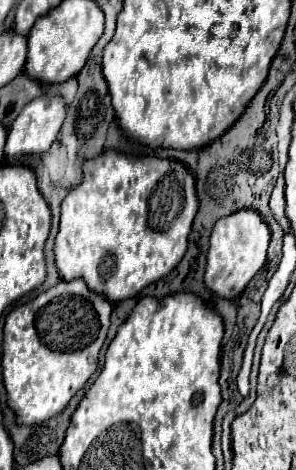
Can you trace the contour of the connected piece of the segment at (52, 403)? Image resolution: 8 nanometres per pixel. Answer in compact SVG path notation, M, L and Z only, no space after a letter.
M84 279L60 281L52 289L40 293L34 301L24 303L8 313L2 343L2 375L8 405L14 409L18 425L38 425L62 413L74 393L86 385L86 381L98 369L98 355L110 327L110 313L112 305L102 295L90 291Z

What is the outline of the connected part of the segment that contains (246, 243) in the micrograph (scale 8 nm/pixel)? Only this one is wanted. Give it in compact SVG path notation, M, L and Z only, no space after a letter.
M240 209L228 217L218 219L210 235L210 249L206 257L206 273L204 273L206 287L224 299L238 299L238 295L246 289L250 279L266 263L268 243L270 243L270 229L262 221L262 217L252 209Z

